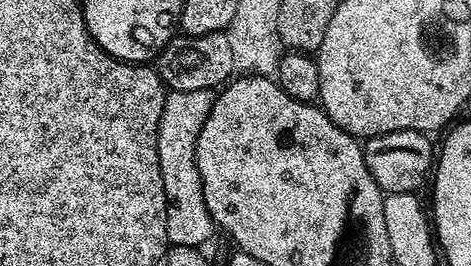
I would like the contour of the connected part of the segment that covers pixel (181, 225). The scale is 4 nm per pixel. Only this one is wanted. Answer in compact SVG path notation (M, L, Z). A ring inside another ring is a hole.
M210 88L169 91L164 97L164 109L158 126L158 158L168 199L166 234L169 245L200 248L214 233L214 225L202 194L202 178L196 165L198 134L210 114L213 99L214 92Z

